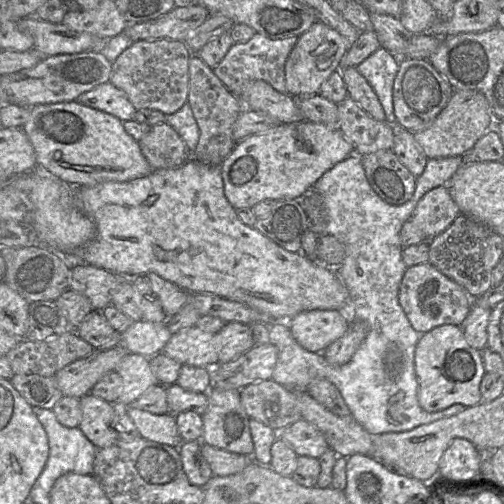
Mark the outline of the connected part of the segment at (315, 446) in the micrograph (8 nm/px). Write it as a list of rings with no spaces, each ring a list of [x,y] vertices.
[[[303,419],[278,432],[278,437],[286,442],[297,456],[318,459],[329,449],[323,434]]]

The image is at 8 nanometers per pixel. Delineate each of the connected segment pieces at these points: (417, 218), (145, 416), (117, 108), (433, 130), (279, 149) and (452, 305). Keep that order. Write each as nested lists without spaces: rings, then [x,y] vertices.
[[[440,186],[420,199],[410,220],[425,232],[429,240],[445,231],[460,214],[448,187]]]
[[[133,405],[125,407],[124,411],[134,422],[139,435],[144,439],[172,447],[179,447],[182,443],[175,415],[170,413],[152,414]]]
[[[110,82],[100,84],[81,94],[76,101],[109,113],[123,122],[133,120],[137,111],[127,94]]]
[[[456,90],[447,106],[436,117],[435,121],[428,128],[414,132],[414,139],[428,159],[462,156],[464,153],[473,149],[478,140],[493,128],[494,122],[495,120],[488,102],[482,93],[474,90]]]
[[[308,120],[280,123],[269,131],[251,135],[236,144],[231,154],[220,166],[224,193],[236,210],[252,208],[266,199],[302,198],[311,191],[314,184],[326,171],[352,154],[355,154],[354,147],[338,126],[330,126]]]
[[[429,262],[406,269],[400,283],[398,300],[412,327],[420,335],[441,325],[461,327],[473,305],[473,299],[462,286]]]

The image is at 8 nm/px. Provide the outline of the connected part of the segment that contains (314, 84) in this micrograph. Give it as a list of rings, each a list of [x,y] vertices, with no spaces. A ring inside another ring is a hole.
[[[315,22],[298,37],[298,42],[285,64],[287,93],[293,97],[319,94],[323,83],[337,70],[349,50],[347,40],[334,29],[322,22]]]

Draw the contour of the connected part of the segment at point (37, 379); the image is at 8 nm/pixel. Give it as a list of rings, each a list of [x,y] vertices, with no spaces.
[[[14,374],[10,381],[32,407],[52,409],[63,397],[54,376]]]

